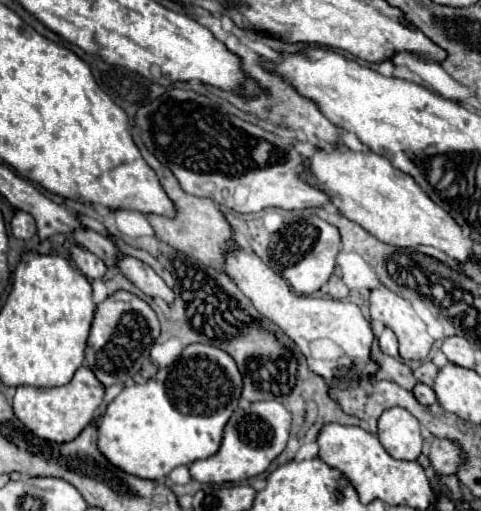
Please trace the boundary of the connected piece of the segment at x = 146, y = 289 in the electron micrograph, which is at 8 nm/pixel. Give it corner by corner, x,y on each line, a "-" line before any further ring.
119,255
119,267
117,267
127,281
131,281
135,287
139,287
145,295
161,297
165,303
173,303
173,291
165,285
165,281
143,261
133,257

